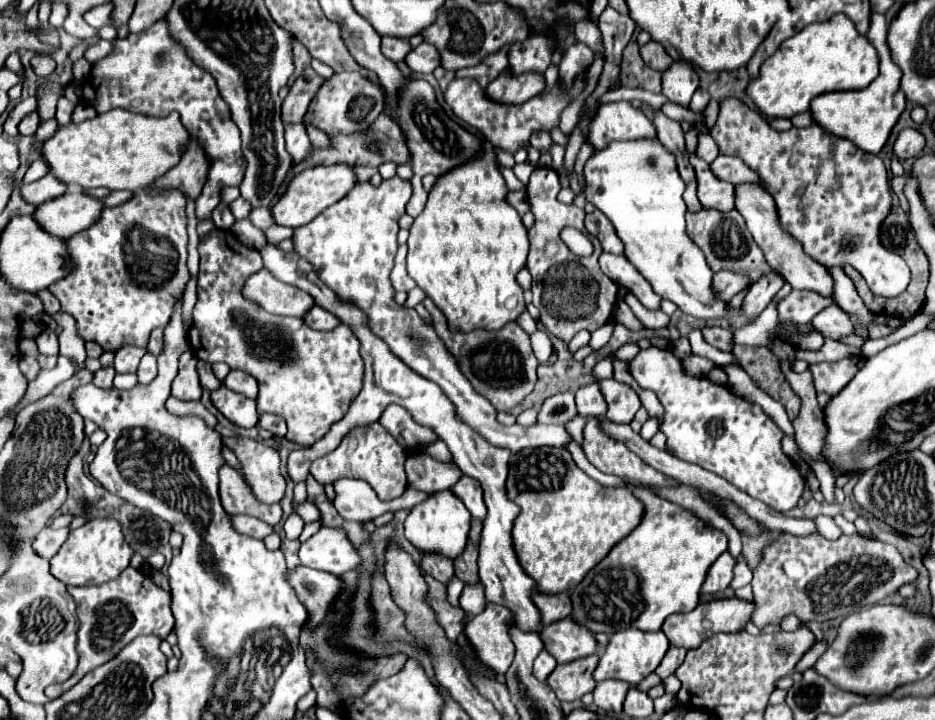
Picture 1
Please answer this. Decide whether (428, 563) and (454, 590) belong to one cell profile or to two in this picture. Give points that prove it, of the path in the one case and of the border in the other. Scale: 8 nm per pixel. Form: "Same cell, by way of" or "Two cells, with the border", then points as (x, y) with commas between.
Two cells, with the border (446, 586), (450, 584), (450, 580), (455, 575)

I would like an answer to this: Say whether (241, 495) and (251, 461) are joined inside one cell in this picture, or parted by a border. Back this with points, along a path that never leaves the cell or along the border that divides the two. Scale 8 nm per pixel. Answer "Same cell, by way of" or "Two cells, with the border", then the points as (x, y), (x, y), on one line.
Two cells, with the border (241, 472), (258, 501), (270, 505), (274, 503), (280, 504)

